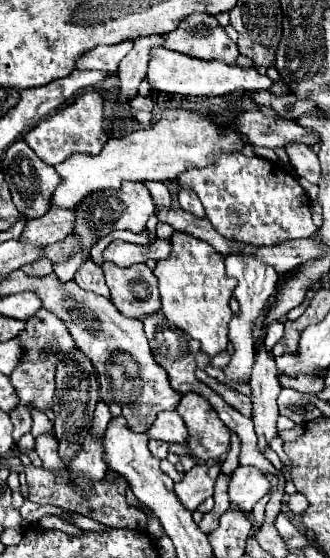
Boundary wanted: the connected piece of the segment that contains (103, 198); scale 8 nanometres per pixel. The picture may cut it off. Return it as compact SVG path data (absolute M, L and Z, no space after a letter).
M122 182L122 186L118 190L96 190L94 194L88 194L82 204L78 204L74 208L76 212L76 218L74 218L74 230L72 234L82 242L82 254L72 254L70 260L66 262L56 262L54 264L54 274L62 280L62 282L68 282L74 278L74 274L80 270L80 266L90 260L90 250L92 246L102 240L104 236L108 236L114 228L116 228L116 222L120 220L120 228L122 230L130 230L130 232L146 232L146 222L148 218L154 214L156 206L150 198L150 192L148 188L142 184L142 182Z

